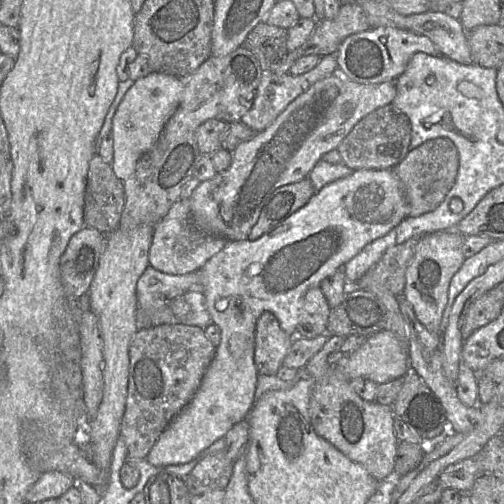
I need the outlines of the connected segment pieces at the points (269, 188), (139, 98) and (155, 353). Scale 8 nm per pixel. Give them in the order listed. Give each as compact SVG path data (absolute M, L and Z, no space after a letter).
M336 72L315 82L292 101L265 130L232 151L230 167L201 182L190 200L194 224L228 241L247 239L267 197L276 189L308 177L322 156L337 149L353 127L378 108L390 105L396 96L395 81L361 84Z
M150 72L128 89L112 119L113 161L111 168L123 183L135 172L140 158L156 142L163 128L179 107L183 92L181 78Z
M162 324L139 329L129 346L129 375L120 435L130 458L145 459L169 423L197 392L216 347L202 328Z

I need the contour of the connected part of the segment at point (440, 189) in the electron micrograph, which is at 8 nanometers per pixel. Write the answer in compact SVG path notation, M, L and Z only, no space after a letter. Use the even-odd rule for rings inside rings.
M436 138L423 143L393 168L402 183L409 207L408 217L418 217L436 209L453 187L459 169L459 154L448 138Z

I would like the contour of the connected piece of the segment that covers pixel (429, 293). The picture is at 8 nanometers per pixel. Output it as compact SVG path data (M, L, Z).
M454 229L423 235L406 270L404 296L412 305L417 319L430 332L438 335L450 281L466 259L463 255L463 242L464 236Z

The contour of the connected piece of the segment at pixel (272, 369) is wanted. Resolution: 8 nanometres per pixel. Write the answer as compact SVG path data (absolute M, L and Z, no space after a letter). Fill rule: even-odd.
M264 311L256 324L254 363L259 374L276 376L289 352L293 338L286 334L277 318Z

